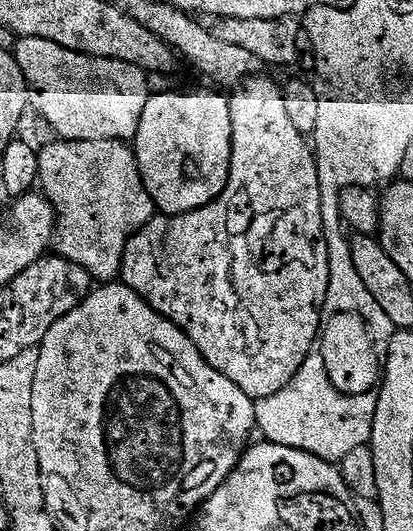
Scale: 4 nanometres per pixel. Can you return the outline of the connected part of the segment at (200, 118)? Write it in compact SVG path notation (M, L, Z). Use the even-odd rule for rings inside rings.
M208 90L150 98L137 137L132 140L141 179L153 199L154 208L162 215L198 211L216 201L230 186L233 170L231 109L224 94Z

